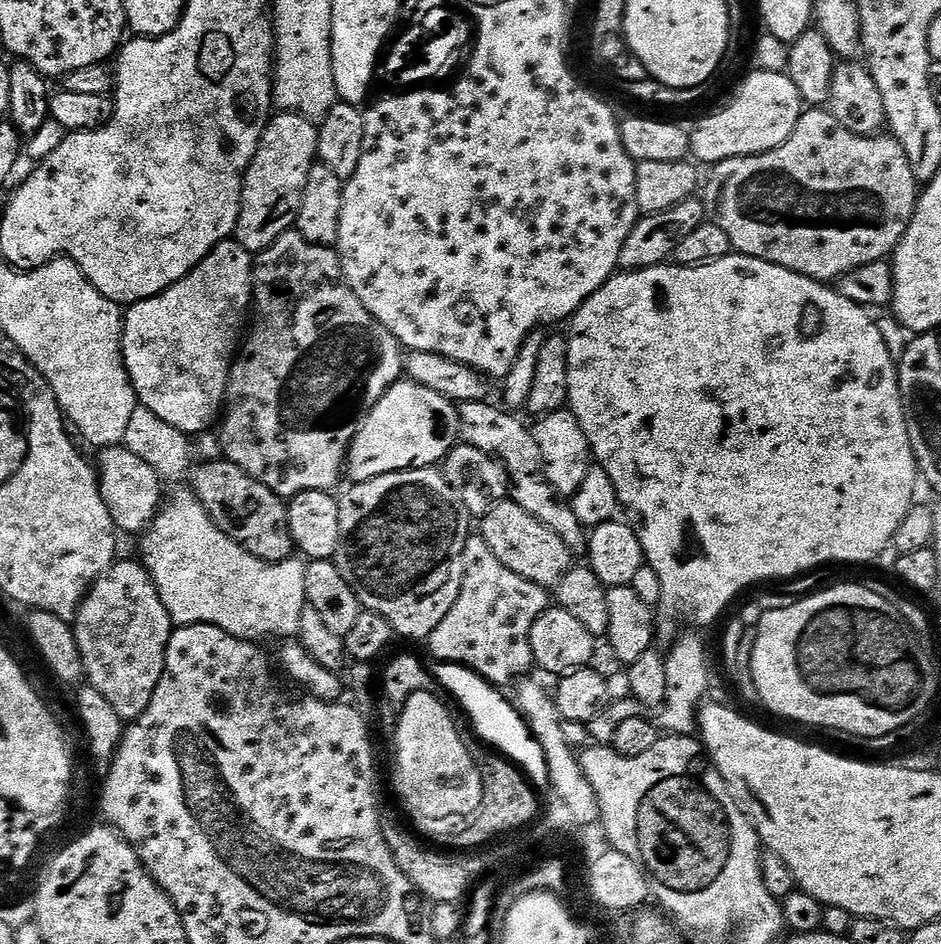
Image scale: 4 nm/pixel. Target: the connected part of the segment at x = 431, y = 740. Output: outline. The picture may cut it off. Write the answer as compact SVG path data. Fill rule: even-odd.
M415 692L405 702L396 723L396 792L400 800L420 820L438 818L475 817L482 802L482 774L474 762L466 742L460 737L461 729L456 728L456 720L448 713L446 705L435 692Z

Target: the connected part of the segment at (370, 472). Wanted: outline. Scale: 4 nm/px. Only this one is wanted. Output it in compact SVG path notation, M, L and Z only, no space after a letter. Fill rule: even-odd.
M401 378L388 388L384 397L369 410L363 426L352 440L346 461L347 479L349 476L352 484L361 484L382 474L439 465L448 456L448 451L456 447L461 436L460 409L453 401L438 394L438 390L426 390L426 386Z

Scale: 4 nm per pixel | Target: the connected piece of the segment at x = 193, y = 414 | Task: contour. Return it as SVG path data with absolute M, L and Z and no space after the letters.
M235 238L221 240L195 270L186 274L186 278L167 288L161 296L133 304L124 312L124 369L132 379L136 399L143 407L158 414L162 422L170 422L170 426L179 432L207 433L213 427L211 424L217 423L225 407L228 375L232 373L246 328L244 315L247 312L249 315L254 304L253 267L253 253L247 252Z

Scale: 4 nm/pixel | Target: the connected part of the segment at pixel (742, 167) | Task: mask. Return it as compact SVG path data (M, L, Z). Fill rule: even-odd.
M812 106L801 112L798 118L798 126L794 126L794 134L790 134L790 138L786 138L786 142L782 142L782 146L757 156L739 156L738 158L724 160L720 164L715 165L711 172L712 177L709 180L707 177L706 183L703 185L702 199L707 215L718 226L722 226L722 230L726 230L726 234L732 243L733 253L765 260L774 266L782 266L786 270L797 272L803 276L808 276L812 280L821 282L836 282L848 272L858 270L870 262L888 260L906 234L918 199L918 181L914 170L910 170L910 162L906 158L906 150L902 150L900 143L888 134L877 134L874 136L854 134L850 130L843 128L831 111L825 110L820 106Z

